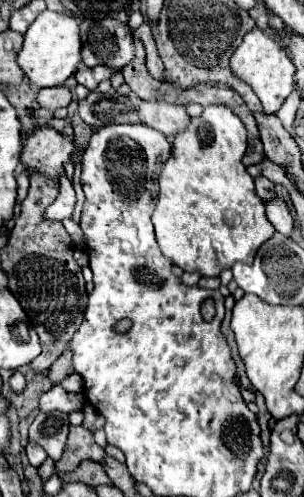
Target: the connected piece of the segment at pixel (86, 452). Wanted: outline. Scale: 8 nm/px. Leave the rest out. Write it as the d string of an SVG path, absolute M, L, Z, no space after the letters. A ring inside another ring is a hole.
M71 426L67 446L63 450L63 456L55 462L55 468L59 472L71 472L73 468L77 468L81 460L101 462L103 458L105 458L105 452L93 442L93 434L83 426Z

